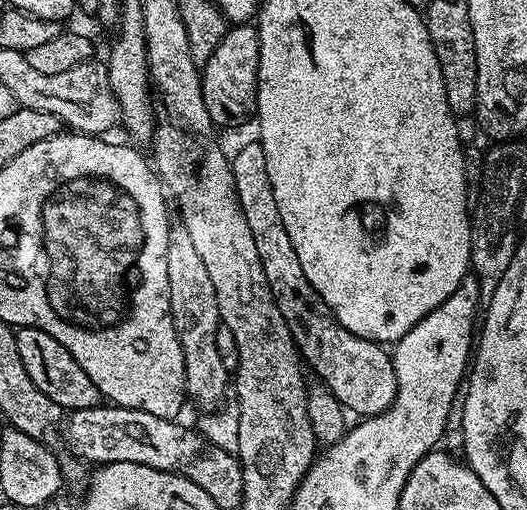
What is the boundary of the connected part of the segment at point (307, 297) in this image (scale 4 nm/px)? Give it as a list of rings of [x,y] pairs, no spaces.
[[[257,141],[247,143],[234,156],[230,156],[233,185],[237,193],[237,201],[241,205],[241,213],[245,213],[245,221],[249,225],[249,233],[253,233],[253,241],[257,245],[257,257],[261,257],[261,269],[265,269],[265,281],[269,281],[269,289],[273,293],[273,301],[277,301],[277,309],[281,309],[281,317],[285,317],[285,325],[289,325],[291,340],[298,347],[302,362],[319,374],[318,382],[327,387],[337,397],[337,401],[348,412],[356,411],[356,416],[380,415],[389,410],[397,393],[397,377],[391,364],[388,348],[382,343],[374,343],[365,337],[357,337],[345,329],[337,321],[337,317],[325,305],[323,298],[309,285],[309,277],[301,270],[301,261],[297,261],[297,253],[293,253],[293,245],[289,241],[289,233],[285,233],[281,213],[277,209],[277,200],[273,197],[273,185],[269,185],[269,168],[265,165],[265,149]]]

